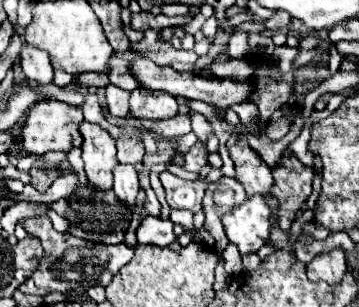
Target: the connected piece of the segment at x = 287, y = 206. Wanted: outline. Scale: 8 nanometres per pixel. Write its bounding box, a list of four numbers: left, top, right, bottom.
[272,152,314,232]

